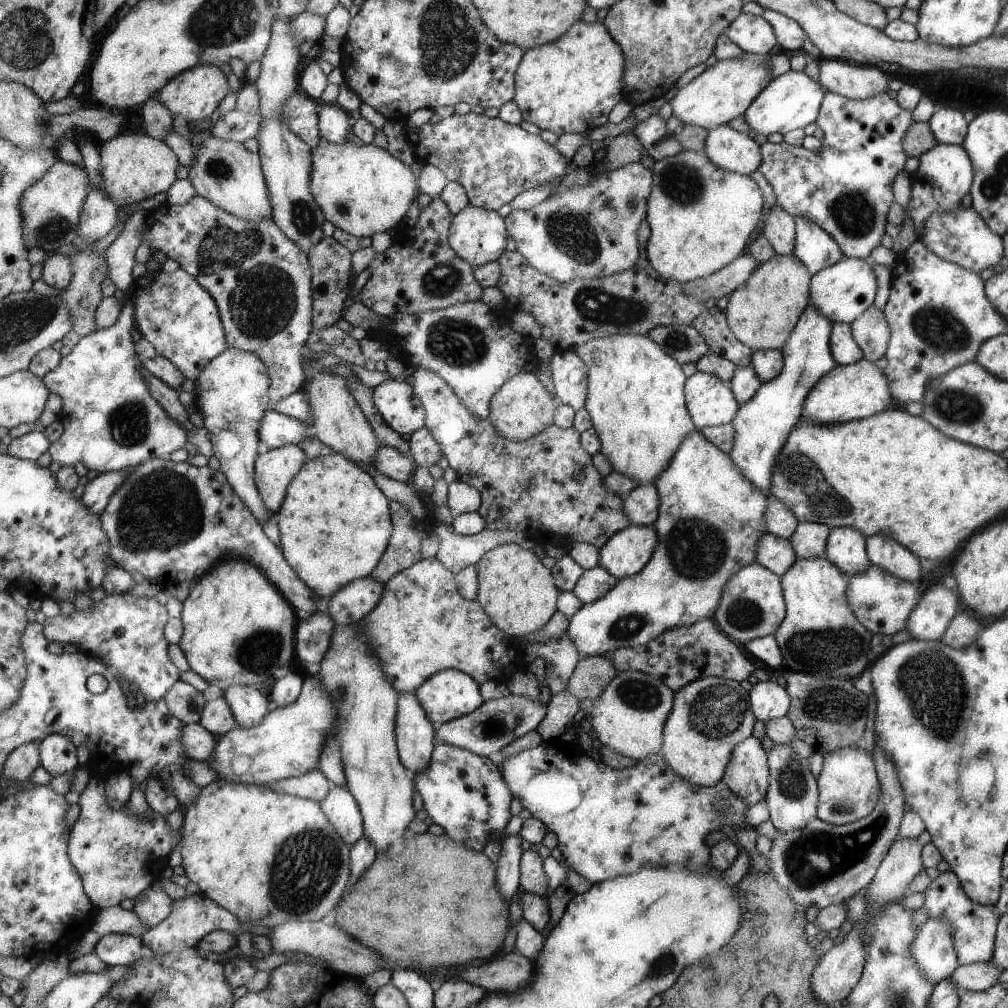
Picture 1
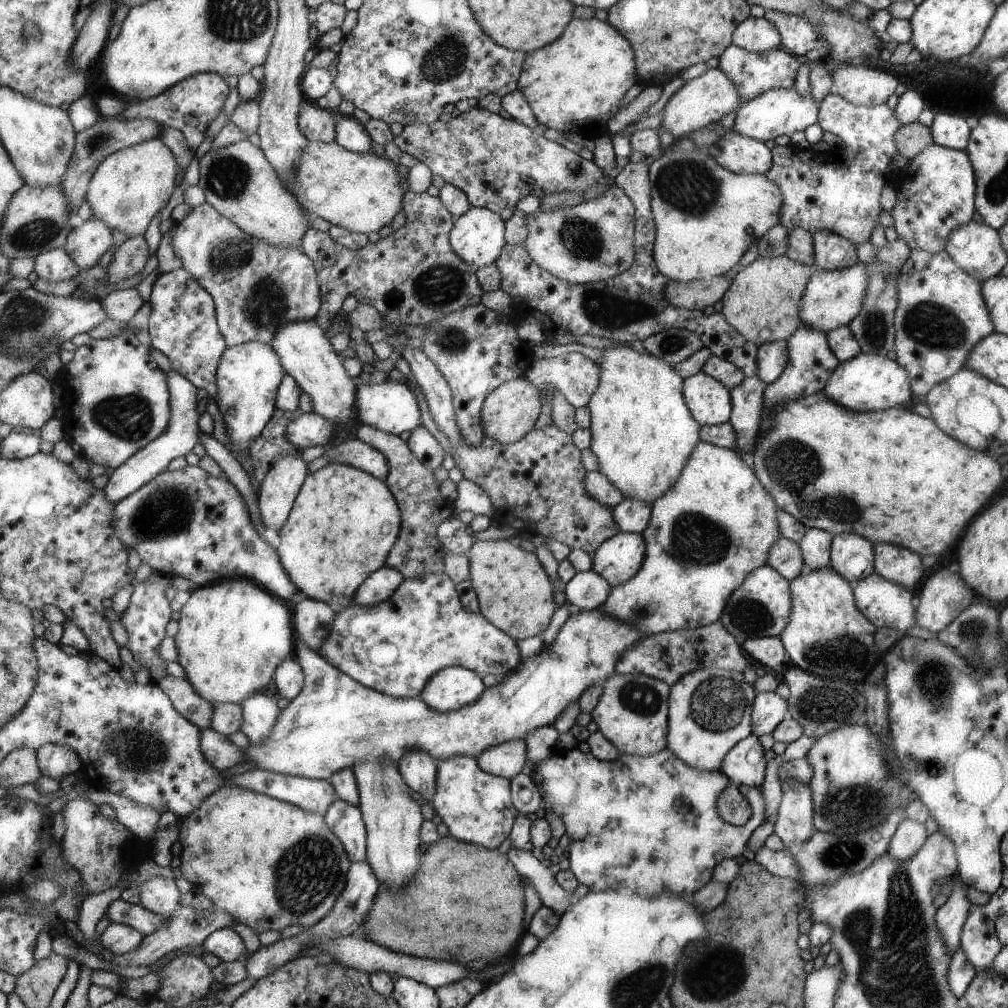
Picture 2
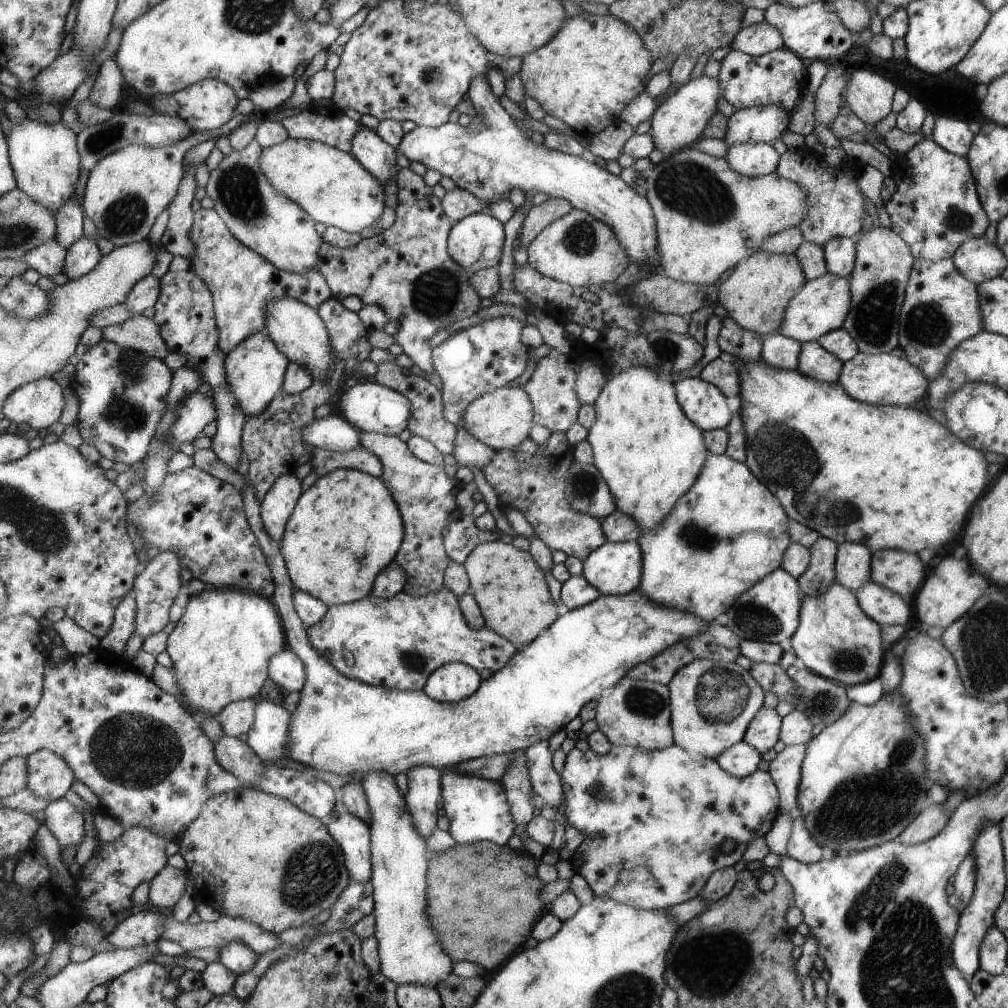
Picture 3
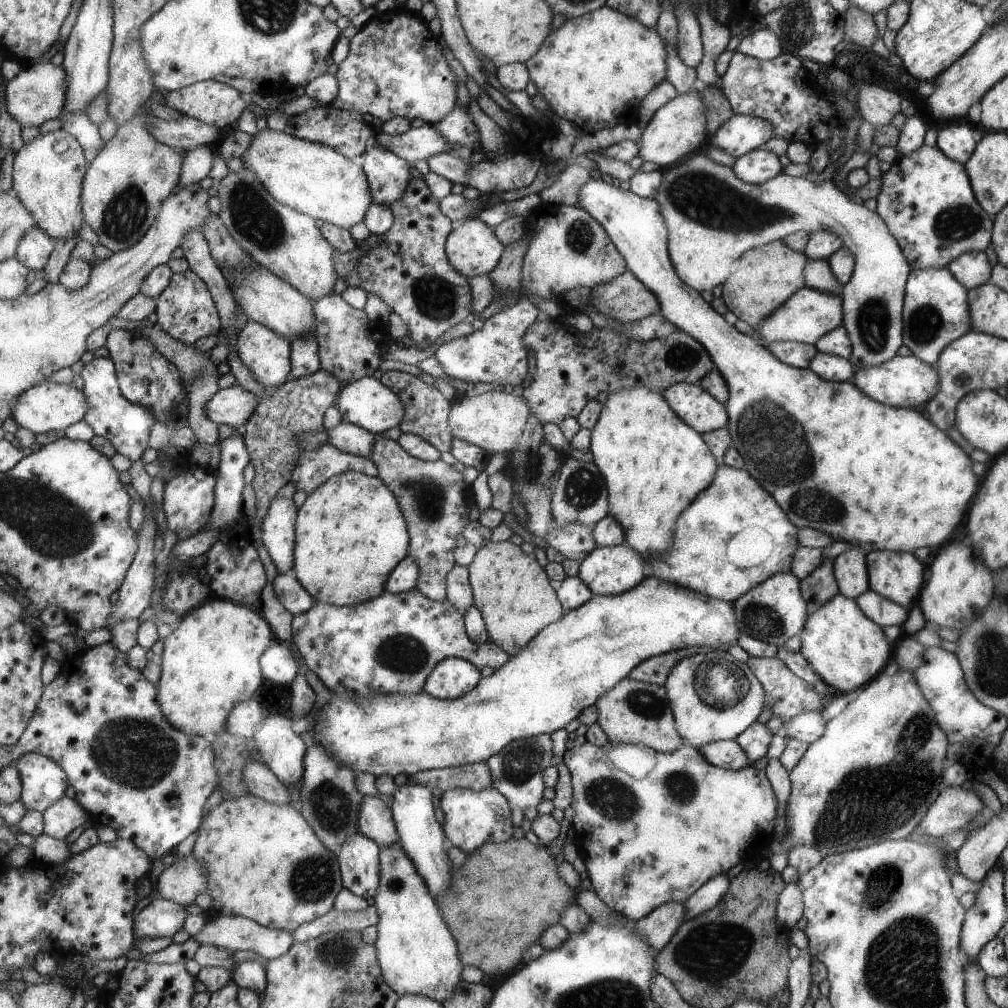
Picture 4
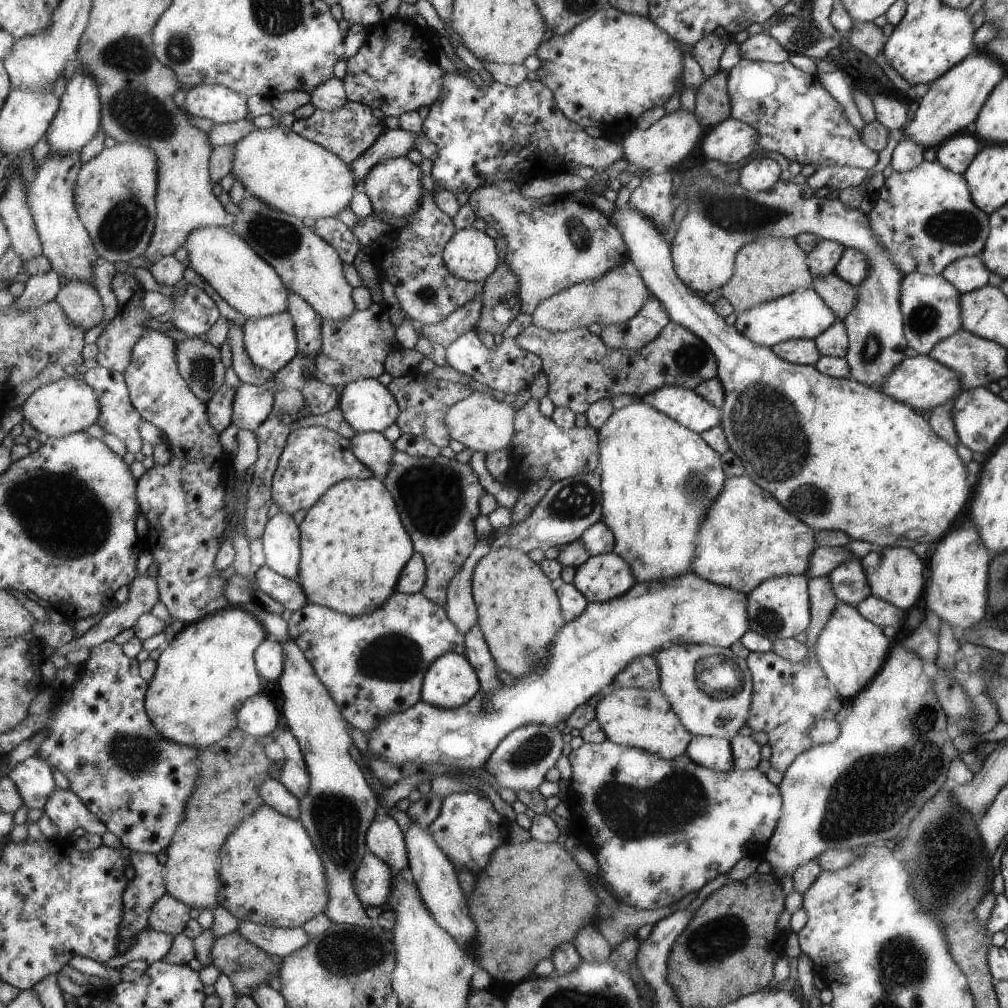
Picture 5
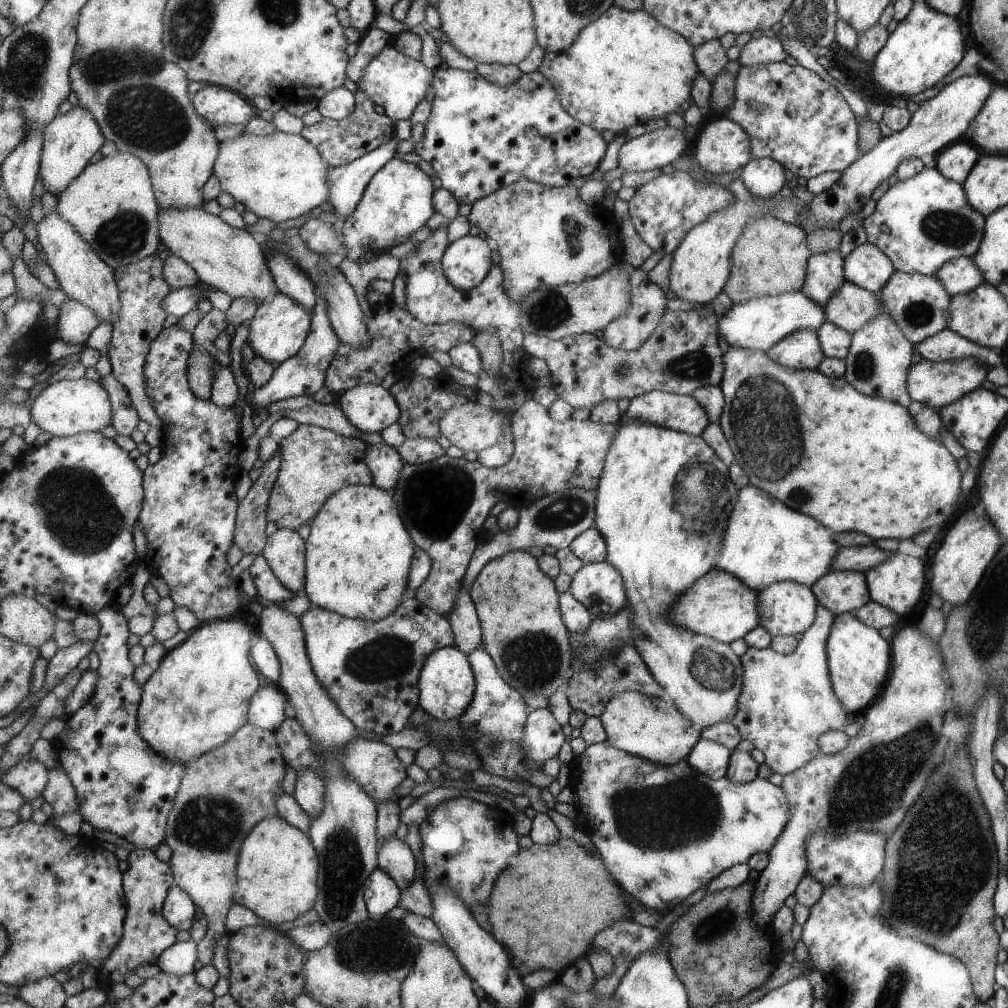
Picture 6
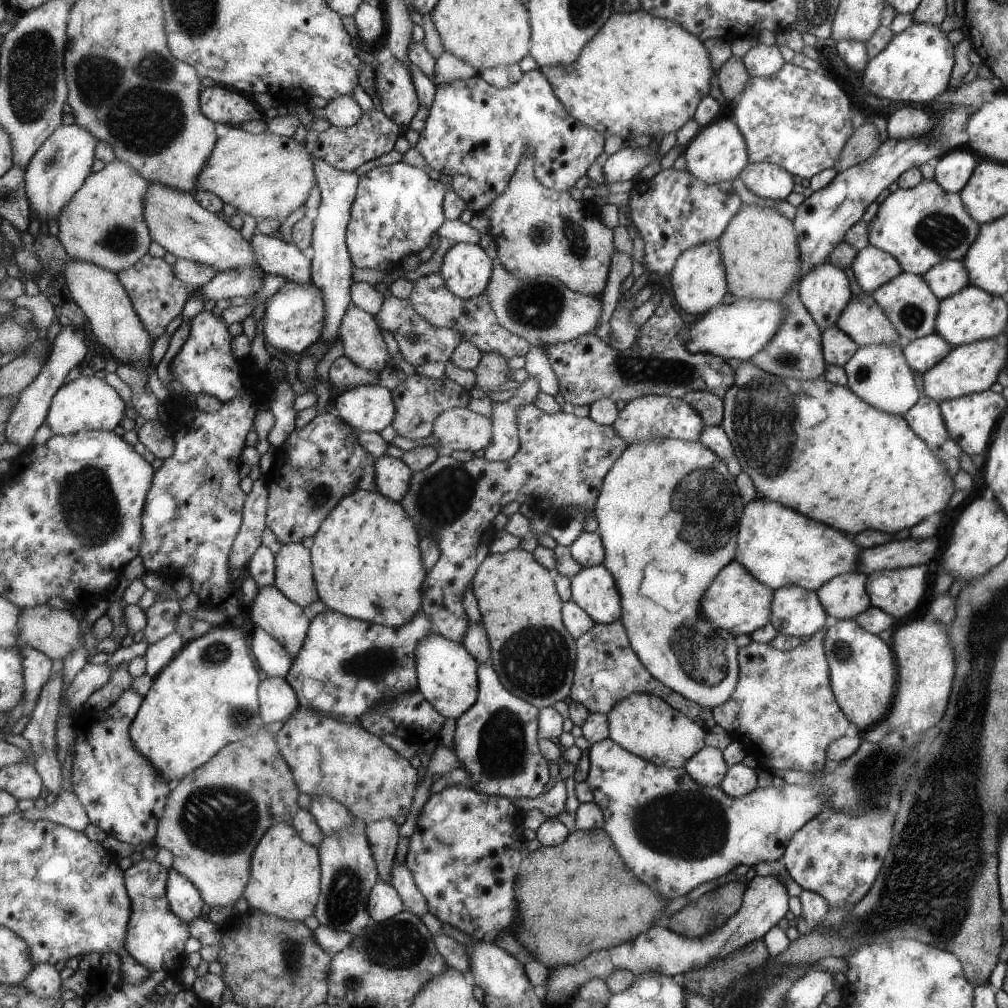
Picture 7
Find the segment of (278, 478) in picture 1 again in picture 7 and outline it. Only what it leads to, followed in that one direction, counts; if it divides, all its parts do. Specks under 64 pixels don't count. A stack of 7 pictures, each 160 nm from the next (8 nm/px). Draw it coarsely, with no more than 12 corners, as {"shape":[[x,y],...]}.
{"shape":[[282,545],[275,585],[303,608],[321,600],[312,550]]}

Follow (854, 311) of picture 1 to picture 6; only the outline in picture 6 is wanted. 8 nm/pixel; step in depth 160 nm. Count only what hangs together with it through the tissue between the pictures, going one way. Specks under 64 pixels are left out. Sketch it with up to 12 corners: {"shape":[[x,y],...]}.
{"shape":[[799,291],[733,303],[719,318],[729,347],[761,352],[824,309]]}

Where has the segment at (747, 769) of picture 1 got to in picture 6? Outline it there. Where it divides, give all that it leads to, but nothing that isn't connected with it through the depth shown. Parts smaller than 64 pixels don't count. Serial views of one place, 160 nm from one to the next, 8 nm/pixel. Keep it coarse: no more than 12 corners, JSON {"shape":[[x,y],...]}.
{"shape":[[701,739],[689,764],[707,777],[725,777],[731,749]]}

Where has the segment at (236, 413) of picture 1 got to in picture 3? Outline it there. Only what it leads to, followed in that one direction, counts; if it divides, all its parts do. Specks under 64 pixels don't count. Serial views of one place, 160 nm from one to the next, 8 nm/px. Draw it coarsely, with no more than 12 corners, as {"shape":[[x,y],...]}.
{"shape":[[266,330],[226,355],[249,418],[282,390],[290,358]]}

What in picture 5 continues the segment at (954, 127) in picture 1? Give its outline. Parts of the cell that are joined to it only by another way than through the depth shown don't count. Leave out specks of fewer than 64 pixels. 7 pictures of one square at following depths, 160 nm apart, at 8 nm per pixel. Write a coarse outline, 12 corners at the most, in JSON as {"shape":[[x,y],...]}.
{"shape":[[971,129],[941,141],[935,159],[963,175],[984,147]]}

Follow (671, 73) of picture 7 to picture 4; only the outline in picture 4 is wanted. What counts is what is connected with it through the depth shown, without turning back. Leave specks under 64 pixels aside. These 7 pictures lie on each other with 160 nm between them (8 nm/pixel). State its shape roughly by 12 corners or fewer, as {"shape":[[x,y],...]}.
{"shape":[[605,5],[526,65],[592,133],[637,122],[668,78],[656,28]]}

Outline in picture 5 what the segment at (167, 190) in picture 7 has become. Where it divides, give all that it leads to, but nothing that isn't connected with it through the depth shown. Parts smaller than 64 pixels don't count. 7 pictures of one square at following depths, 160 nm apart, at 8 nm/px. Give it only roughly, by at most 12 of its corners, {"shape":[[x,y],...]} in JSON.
{"shape":[[231,227],[195,229],[195,269],[249,318],[288,310],[287,283]]}

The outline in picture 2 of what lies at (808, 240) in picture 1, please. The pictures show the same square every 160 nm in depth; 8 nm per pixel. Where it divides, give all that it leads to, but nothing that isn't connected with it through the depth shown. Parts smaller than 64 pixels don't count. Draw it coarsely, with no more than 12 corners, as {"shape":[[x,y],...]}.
{"shape":[[828,230],[812,231],[813,270],[855,264],[856,246]]}

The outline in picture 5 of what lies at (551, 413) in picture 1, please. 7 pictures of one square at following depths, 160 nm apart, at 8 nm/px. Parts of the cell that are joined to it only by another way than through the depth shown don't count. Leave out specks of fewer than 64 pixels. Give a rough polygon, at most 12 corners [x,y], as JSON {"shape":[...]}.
{"shape":[[475,391],[446,414],[453,440],[488,455],[511,444],[518,409]]}

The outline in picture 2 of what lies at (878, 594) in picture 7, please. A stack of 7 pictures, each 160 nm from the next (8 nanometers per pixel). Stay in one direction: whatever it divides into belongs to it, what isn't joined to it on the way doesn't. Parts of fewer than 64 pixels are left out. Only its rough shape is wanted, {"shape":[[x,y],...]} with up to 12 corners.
{"shape":[[889,543],[875,545],[873,572],[915,588],[919,556]]}

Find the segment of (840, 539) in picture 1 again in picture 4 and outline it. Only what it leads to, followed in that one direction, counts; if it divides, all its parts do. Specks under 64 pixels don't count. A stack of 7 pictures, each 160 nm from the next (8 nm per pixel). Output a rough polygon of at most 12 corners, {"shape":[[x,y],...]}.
{"shape":[[851,548],[833,561],[839,592],[869,589],[865,553]]}

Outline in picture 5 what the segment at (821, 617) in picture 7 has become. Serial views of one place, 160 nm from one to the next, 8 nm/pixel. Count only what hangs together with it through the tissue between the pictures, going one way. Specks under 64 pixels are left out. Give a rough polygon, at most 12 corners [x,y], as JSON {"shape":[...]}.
{"shape":[[803,575],[769,577],[747,594],[748,631],[767,640],[808,628]]}

